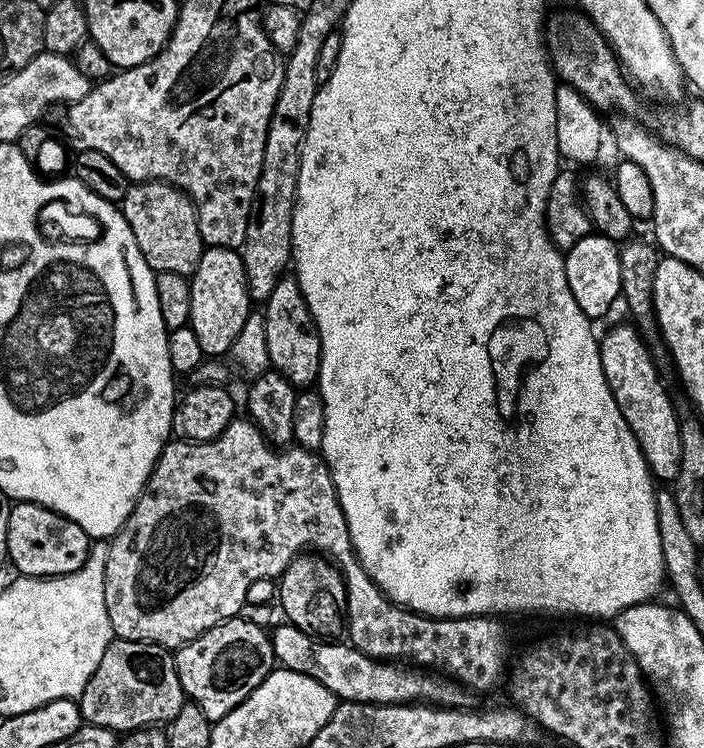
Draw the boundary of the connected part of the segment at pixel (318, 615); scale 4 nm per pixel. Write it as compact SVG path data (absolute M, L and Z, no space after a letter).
M301 554L296 556L290 566L278 577L278 605L284 611L283 619L298 630L317 638L336 638L345 631L348 607L346 606L346 586L339 567L324 554Z

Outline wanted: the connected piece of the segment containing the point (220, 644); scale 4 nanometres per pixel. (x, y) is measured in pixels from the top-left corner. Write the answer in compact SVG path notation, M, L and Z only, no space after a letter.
M244 619L223 620L174 652L185 697L213 722L230 714L277 667L271 635L254 621Z

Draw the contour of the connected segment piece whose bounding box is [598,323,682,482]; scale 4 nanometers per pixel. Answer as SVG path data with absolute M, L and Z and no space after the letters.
M631 323L628 324L620 324L617 328L610 329L605 336L599 337L602 370L614 394L614 402L618 402L618 410L622 410L622 418L626 418L642 450L644 461L648 463L648 471L657 481L674 482L682 466L680 420L663 382L660 381L661 373L648 353L648 345L640 337L639 331Z

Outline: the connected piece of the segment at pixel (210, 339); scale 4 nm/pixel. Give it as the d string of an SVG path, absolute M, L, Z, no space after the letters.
M205 247L202 258L190 277L190 283L192 289L188 324L194 330L205 357L223 357L230 352L250 313L248 283L239 251L235 248Z

